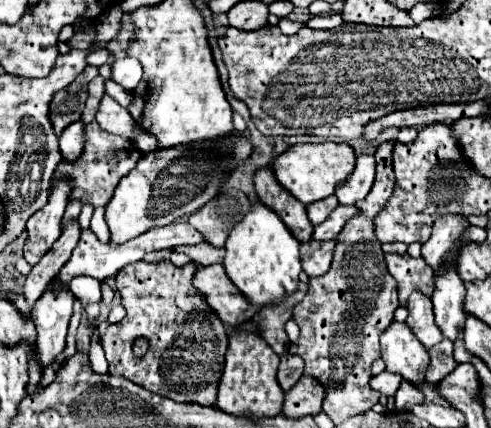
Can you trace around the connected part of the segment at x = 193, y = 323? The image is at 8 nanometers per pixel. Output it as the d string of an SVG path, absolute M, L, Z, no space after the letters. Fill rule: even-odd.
M162 261L158 265L154 263L132 263L126 265L118 275L116 275L116 285L122 295L122 305L126 309L126 317L110 325L104 337L100 339L102 349L106 353L108 365L110 365L110 375L124 377L136 385L142 385L144 389L168 397L172 401L180 403L198 403L204 407L214 405L216 393L218 393L218 383L222 377L224 369L224 353L228 347L228 339L224 333L222 321L212 313L212 309L204 303L204 297L196 293L192 285L192 275L196 271L196 265L184 265L176 267L170 261ZM136 339L146 339L148 341L148 353L138 359L132 353L132 345Z

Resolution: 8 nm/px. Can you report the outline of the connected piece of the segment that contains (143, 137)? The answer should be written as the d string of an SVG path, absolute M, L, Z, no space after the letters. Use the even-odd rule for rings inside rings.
M144 132L142 134L139 134L134 138L133 143L135 146L136 142L136 148L141 151L142 154L150 153L154 150L155 146L157 145L157 139L154 137L154 135Z

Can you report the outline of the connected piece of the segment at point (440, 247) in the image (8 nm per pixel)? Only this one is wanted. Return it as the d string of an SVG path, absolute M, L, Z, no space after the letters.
M440 217L432 229L432 237L422 245L422 257L432 269L438 269L442 257L454 249L456 239L468 227L466 217Z

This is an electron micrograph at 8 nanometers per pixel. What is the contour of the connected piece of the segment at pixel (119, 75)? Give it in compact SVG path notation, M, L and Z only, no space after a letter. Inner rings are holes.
M126 57L126 59L118 59L114 61L112 65L112 75L114 75L114 81L118 85L122 85L124 89L132 91L136 89L136 85L140 83L140 77L142 77L142 65L140 61L132 59L132 57Z

